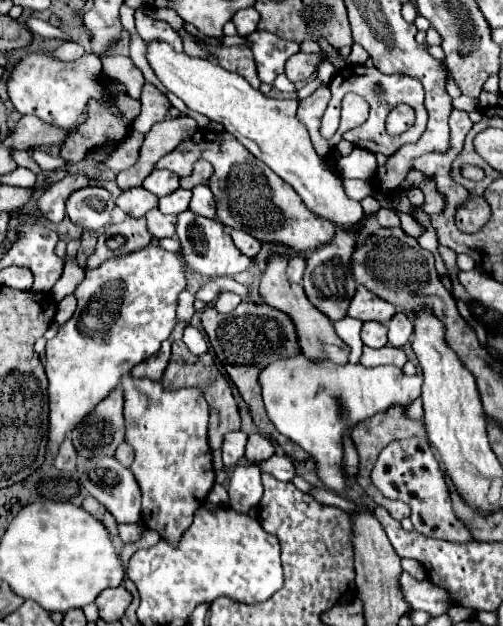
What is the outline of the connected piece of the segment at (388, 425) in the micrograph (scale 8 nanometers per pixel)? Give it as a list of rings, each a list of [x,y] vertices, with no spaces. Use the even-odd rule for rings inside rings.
[[[401,406],[391,408],[389,412],[381,412],[381,414],[377,414],[377,416],[371,416],[371,418],[367,418],[367,420],[363,420],[363,422],[359,422],[359,424],[355,424],[355,426],[351,428],[351,438],[353,438],[353,442],[355,442],[355,448],[357,448],[359,456],[361,456],[361,470],[359,470],[359,474],[357,474],[357,482],[359,482],[359,486],[367,492],[367,496],[373,498],[375,504],[383,506],[395,520],[407,518],[407,516],[409,516],[409,506],[405,506],[405,504],[399,502],[399,500],[389,500],[389,498],[381,496],[381,492],[377,492],[377,488],[373,486],[369,474],[371,474],[371,468],[375,466],[375,462],[377,462],[379,452],[381,452],[391,440],[405,438],[405,436],[425,436],[425,428],[423,428],[423,424],[421,424],[419,420],[407,420]]]

